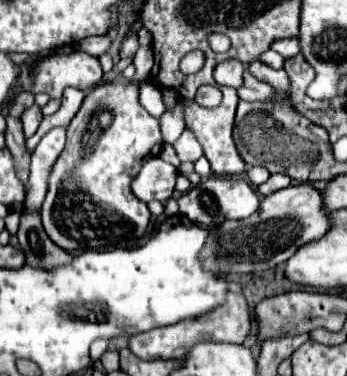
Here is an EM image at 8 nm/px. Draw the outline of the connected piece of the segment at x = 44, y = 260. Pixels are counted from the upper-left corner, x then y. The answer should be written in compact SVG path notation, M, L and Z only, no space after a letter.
M39 212L21 213L16 237L26 255L26 263L30 267L52 269L52 267L62 267L62 265L72 263L72 255L68 251L60 249L56 243L52 243L48 239L48 235L44 233Z

